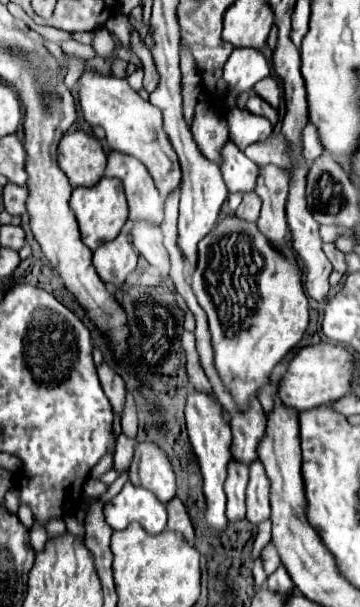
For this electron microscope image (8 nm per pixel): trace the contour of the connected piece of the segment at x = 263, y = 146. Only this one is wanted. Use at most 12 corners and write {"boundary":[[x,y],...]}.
{"boundary":[[281,134],[247,146],[243,154],[255,164],[277,164],[291,172]]}

